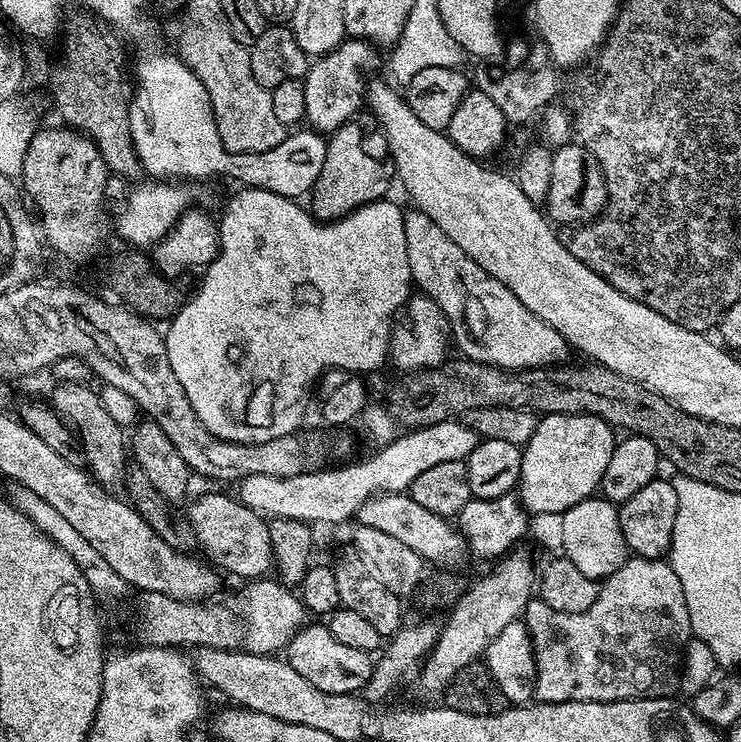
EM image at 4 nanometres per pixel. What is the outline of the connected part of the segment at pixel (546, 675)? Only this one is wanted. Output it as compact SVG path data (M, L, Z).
M633 555L602 581L598 598L590 610L582 614L562 614L556 612L554 606L546 606L544 600L533 598L524 608L522 619L532 639L536 663L535 699L541 704L671 697L680 687L684 651L688 641L693 639L686 594L682 594L682 582L678 582L678 574L674 574L671 563L667 559L651 560Z

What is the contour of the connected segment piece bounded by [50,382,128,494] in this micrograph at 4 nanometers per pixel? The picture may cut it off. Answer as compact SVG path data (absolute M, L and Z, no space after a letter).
M59 383L52 392L50 406L59 414L65 423L72 425L77 432L87 458L87 469L92 478L107 491L118 494L124 489L124 479L127 476L128 450L123 427L117 425L110 413L103 407L99 393L88 388L85 383Z

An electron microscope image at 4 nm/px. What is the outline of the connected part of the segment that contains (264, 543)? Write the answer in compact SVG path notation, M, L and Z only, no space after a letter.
M204 492L189 508L186 508L186 515L190 526L194 526L199 551L201 553L204 551L213 560L209 561L221 573L248 576L244 578L260 578L267 573L264 572L267 568L269 571L273 567L268 520L247 508L235 495Z

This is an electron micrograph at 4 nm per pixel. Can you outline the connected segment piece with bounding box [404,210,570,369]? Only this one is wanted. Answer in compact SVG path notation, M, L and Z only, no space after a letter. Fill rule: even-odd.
M408 210L406 226L406 258L410 258L413 285L429 296L446 314L450 336L463 355L478 363L493 364L504 369L545 368L556 366L570 346L542 318L530 314L498 278L486 274L474 258L470 258L438 227L425 212Z

